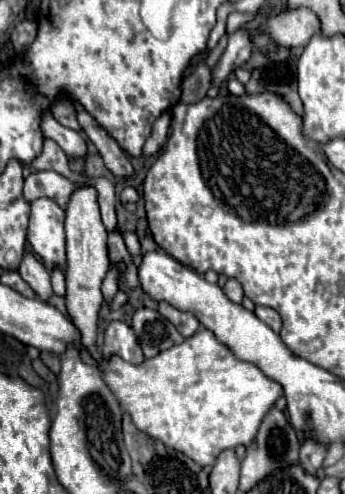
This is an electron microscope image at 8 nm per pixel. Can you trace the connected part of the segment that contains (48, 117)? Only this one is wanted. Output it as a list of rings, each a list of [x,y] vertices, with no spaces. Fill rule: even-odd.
[[[49,111],[45,113],[45,117],[41,121],[41,129],[43,129],[45,137],[57,141],[57,145],[65,151],[65,155],[69,159],[83,159],[87,155],[87,143],[85,143],[85,139],[77,131],[71,131],[67,127],[59,125]]]

